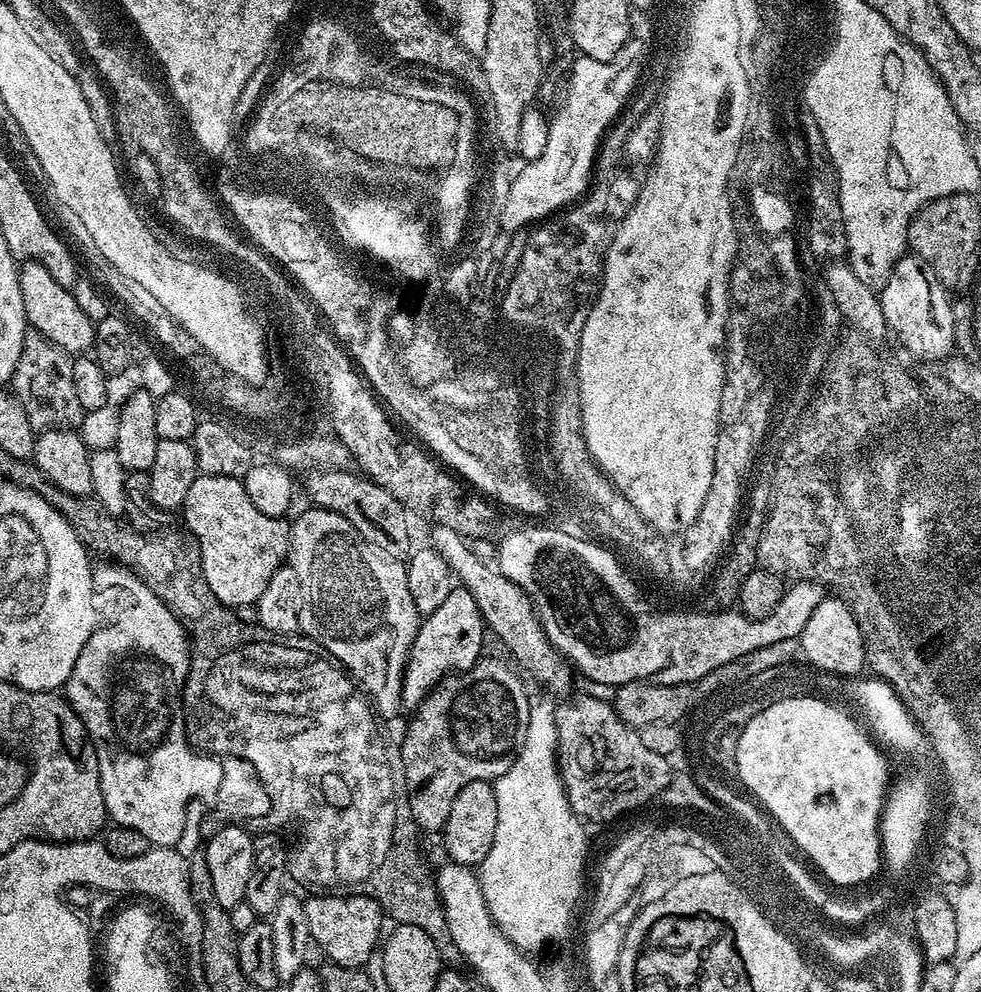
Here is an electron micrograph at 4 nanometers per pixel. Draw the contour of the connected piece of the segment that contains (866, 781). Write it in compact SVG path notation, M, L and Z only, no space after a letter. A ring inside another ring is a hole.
M799 694L796 698L786 698L782 702L774 702L770 706L762 708L761 712L754 714L752 718L744 724L737 742L737 752L734 759L736 772L740 775L740 780L753 792L755 803L762 806L763 811L782 831L792 840L795 847L805 852L814 863L820 867L819 875L829 884L864 884L867 885L872 875L882 868L881 842L880 842L880 817L884 809L885 796L888 795L890 787L890 777L888 778L888 764L884 761L884 756L872 745L873 737L867 731L863 732L846 713L840 708L835 708L832 704L827 704L816 694Z

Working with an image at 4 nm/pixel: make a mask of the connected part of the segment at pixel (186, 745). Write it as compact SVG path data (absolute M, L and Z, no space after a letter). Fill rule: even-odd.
M155 591L140 592L132 600L132 605L117 618L113 624L97 627L92 633L92 637L82 648L82 654L78 656L78 662L66 685L66 699L76 713L80 716L84 728L88 732L88 739L91 740L96 757L98 758L98 774L100 775L100 785L102 786L102 798L106 802L106 810L109 817L116 824L130 826L134 830L139 830L146 834L149 845L157 848L171 848L182 838L182 826L186 826L186 810L191 800L199 800L207 797L207 792L215 793L223 780L223 766L219 759L211 755L201 754L190 743L188 738L188 728L184 724L184 704L180 701L180 691L184 688L184 683L190 680L190 669L192 666L192 654L190 651L190 637L184 630L183 624L178 617L168 608L164 601L160 600Z

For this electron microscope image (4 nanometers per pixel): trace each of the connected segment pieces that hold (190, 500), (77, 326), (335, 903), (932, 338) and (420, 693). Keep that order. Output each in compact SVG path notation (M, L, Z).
M196 477L182 509L187 531L201 546L202 570L210 590L229 608L255 605L270 578L289 559L290 528L281 517L262 514L244 489L243 479Z
M21 263L18 275L25 321L50 342L62 346L62 350L73 354L87 353L96 343L96 326L94 321L86 318L86 314L82 314L82 309L72 297L71 291L54 282L54 278L50 278L50 274L40 264Z
M339 895L307 897L304 900L306 926L310 926L312 944L320 947L331 963L363 969L381 943L380 927L386 924L386 917L380 903L371 896Z
M905 254L900 257L890 278L878 292L882 314L885 315L887 327L892 332L896 331L896 336L904 343L906 351L913 352L924 360L940 362L956 347L953 301L948 298L949 289L935 276L922 280L918 272L932 274L930 266L920 256Z
M453 587L450 598L446 598L438 610L427 613L421 619L420 633L414 638L404 669L401 705L405 709L415 710L432 693L433 688L444 683L449 676L470 671L481 659L484 632L486 636L484 616L478 610L478 602L474 602L467 588Z

